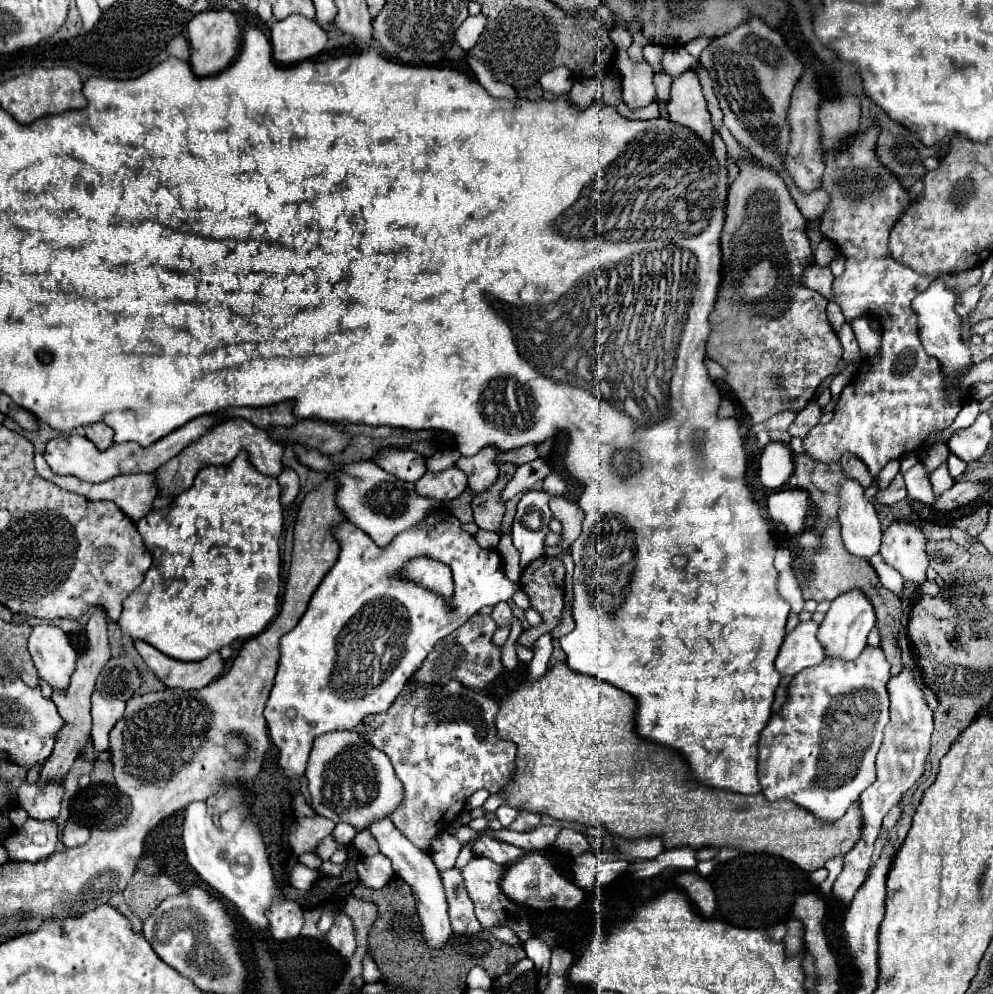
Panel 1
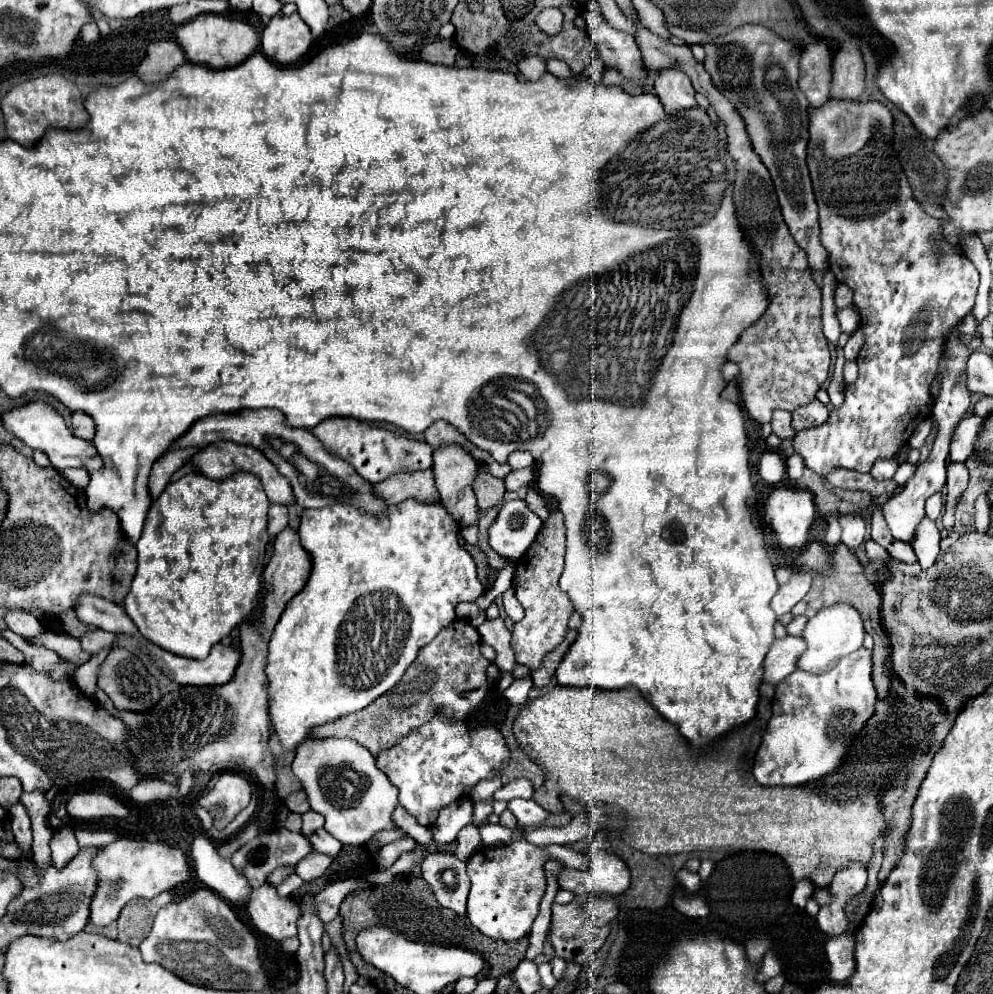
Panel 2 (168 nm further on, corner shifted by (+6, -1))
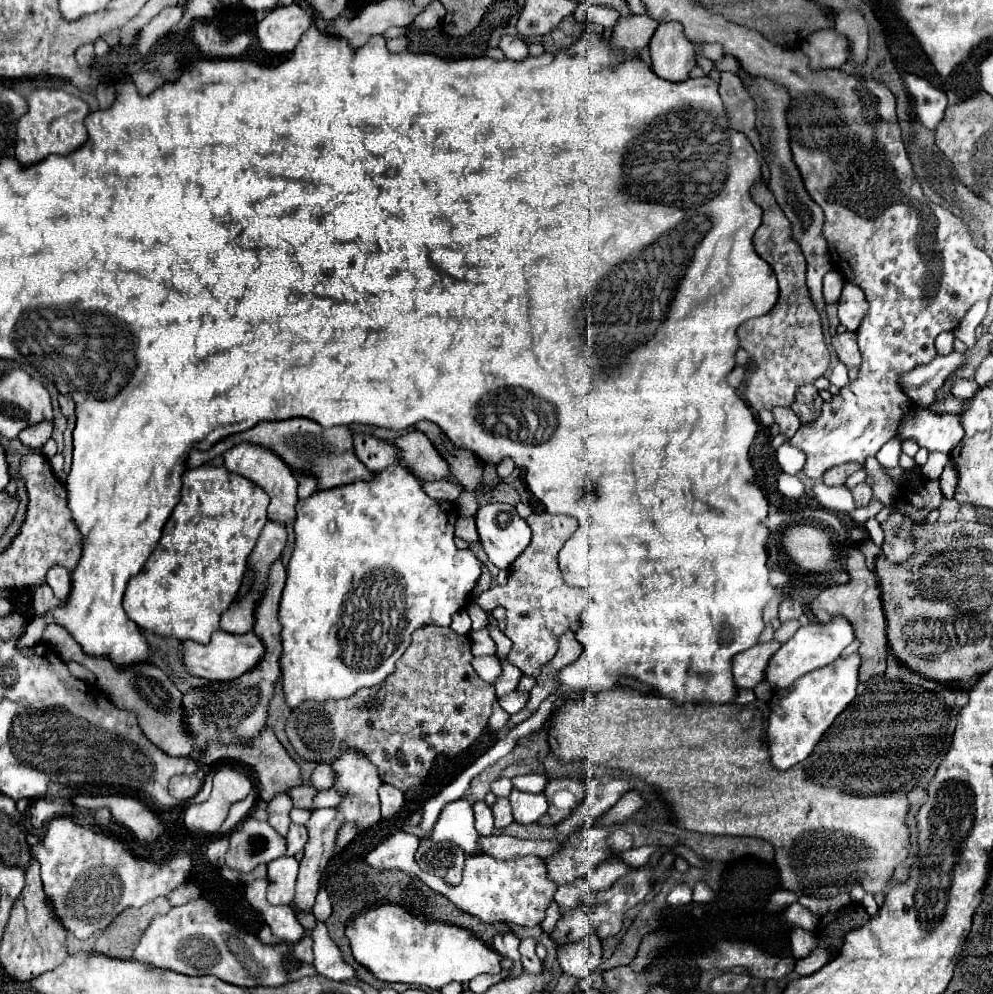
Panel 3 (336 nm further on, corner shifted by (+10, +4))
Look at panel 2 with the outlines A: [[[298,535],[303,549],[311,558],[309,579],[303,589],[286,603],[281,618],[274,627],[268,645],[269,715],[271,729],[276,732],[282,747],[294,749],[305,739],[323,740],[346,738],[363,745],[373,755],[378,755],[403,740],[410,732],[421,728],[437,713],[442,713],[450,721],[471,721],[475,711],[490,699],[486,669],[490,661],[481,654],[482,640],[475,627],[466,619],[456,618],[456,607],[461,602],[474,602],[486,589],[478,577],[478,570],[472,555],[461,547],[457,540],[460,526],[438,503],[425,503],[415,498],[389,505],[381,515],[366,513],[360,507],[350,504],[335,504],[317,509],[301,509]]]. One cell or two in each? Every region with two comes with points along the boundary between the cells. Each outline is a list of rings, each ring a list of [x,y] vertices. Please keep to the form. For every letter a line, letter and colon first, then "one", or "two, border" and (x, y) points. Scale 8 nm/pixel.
A: two, border (456, 620), (445, 626), (416, 655), (389, 690), (352, 713), (314, 727), (308, 737)

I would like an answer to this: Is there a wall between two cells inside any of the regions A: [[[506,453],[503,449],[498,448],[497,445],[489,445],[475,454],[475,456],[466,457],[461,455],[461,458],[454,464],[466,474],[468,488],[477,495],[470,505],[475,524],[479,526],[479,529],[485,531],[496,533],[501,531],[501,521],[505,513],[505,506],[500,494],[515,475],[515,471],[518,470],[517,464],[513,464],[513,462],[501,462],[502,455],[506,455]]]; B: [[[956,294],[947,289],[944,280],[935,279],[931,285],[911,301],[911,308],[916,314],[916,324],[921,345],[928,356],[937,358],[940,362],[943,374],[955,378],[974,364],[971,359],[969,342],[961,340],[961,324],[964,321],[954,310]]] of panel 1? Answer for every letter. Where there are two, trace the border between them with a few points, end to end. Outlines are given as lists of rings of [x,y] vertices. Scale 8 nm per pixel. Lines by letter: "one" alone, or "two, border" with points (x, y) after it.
A: two, border (502, 463), (499, 466), (498, 475), (494, 482), (488, 488), (476, 493)
B: one

